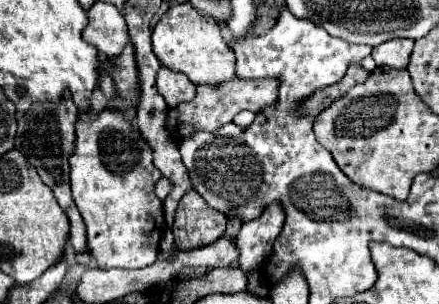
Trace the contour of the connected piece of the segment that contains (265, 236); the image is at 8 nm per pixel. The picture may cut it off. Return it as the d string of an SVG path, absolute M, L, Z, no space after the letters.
M280 202L270 204L256 220L242 224L236 236L242 270L252 272L268 260L268 256L272 254L274 240L278 238L282 226L284 226L284 210Z

